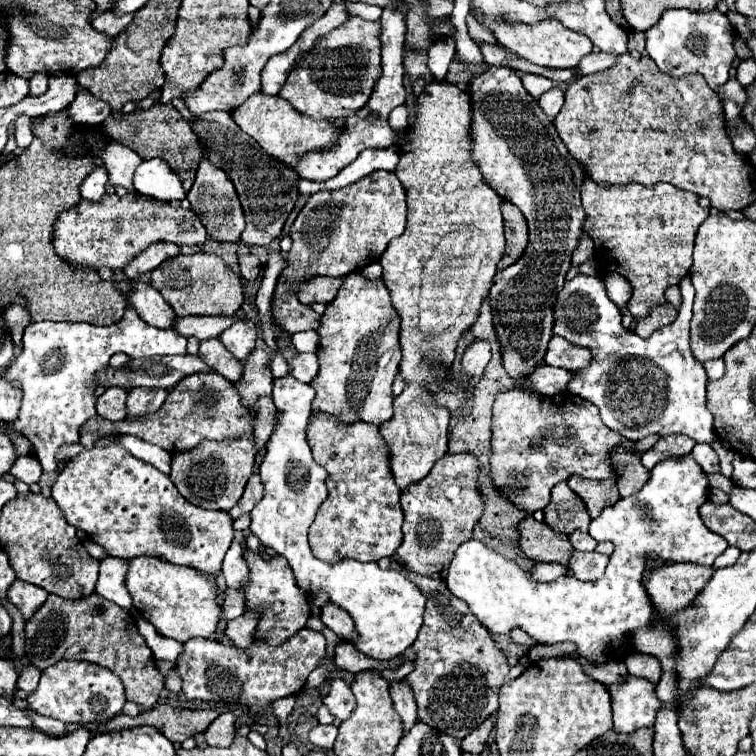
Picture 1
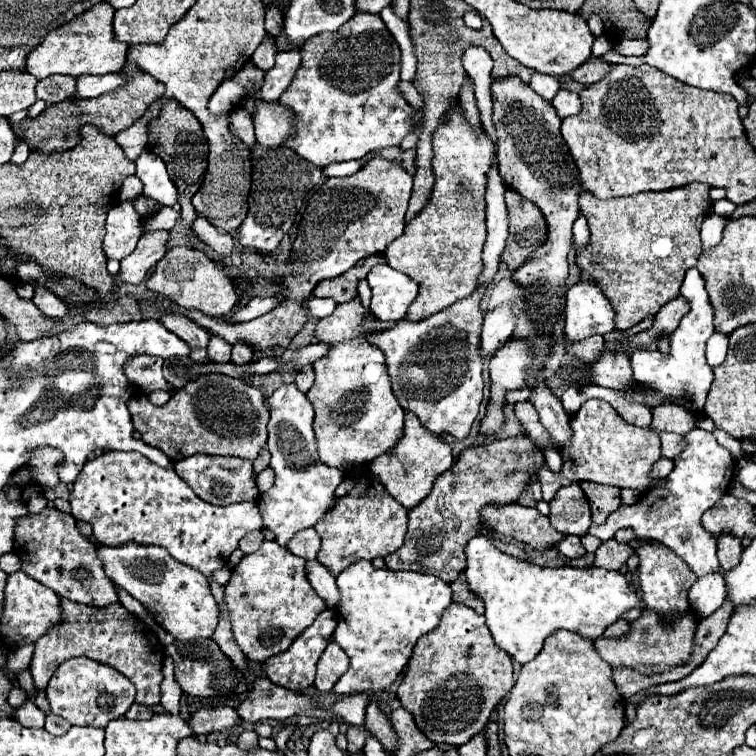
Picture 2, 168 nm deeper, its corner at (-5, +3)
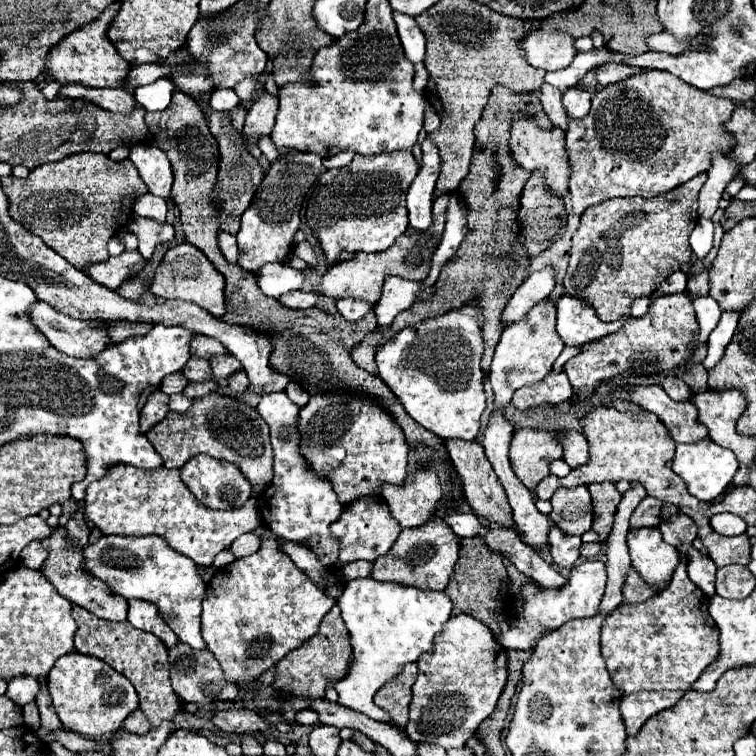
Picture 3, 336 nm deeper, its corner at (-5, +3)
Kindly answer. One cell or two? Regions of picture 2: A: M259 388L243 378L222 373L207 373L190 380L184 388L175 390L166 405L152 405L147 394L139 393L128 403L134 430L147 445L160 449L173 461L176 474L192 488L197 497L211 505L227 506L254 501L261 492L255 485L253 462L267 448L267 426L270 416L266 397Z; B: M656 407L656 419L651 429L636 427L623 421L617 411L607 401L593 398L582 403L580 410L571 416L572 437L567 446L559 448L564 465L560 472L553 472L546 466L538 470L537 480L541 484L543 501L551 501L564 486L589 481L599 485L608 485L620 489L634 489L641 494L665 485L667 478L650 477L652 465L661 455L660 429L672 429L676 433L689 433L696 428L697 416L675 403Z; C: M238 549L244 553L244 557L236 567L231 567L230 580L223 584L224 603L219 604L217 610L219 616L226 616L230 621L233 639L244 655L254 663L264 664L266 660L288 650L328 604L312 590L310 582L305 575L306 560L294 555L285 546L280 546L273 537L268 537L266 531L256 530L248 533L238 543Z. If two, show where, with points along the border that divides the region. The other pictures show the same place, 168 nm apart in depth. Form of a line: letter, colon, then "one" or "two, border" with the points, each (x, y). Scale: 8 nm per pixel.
A: two, border (252, 462), (237, 456), (198, 452), (185, 456), (173, 463)
B: one
C: two, border (267, 536), (255, 550), (245, 554)

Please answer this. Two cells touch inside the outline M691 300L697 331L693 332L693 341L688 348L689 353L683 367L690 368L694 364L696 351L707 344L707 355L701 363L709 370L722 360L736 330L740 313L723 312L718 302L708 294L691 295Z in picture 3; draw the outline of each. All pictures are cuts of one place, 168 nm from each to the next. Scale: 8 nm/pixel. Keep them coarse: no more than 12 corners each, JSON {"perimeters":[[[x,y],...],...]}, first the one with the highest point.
{"perimeters":[[[691,295],[697,331],[683,367],[694,364],[696,351],[707,344],[723,311],[710,295]],[[723,312],[701,361],[707,370],[722,360],[740,313]]]}

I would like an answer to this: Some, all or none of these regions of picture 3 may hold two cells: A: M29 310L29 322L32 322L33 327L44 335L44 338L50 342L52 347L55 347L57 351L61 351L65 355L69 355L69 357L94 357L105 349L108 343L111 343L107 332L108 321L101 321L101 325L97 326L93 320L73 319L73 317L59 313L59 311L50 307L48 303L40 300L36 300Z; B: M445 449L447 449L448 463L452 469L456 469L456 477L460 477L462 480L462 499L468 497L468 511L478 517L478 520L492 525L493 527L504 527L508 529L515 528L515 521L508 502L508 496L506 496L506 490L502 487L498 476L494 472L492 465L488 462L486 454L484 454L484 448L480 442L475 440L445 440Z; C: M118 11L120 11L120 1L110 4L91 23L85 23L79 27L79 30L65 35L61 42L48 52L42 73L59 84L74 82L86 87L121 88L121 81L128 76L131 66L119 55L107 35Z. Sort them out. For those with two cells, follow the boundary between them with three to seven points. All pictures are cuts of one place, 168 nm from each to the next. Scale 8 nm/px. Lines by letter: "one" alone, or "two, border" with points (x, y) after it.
A: one
B: one
C: one

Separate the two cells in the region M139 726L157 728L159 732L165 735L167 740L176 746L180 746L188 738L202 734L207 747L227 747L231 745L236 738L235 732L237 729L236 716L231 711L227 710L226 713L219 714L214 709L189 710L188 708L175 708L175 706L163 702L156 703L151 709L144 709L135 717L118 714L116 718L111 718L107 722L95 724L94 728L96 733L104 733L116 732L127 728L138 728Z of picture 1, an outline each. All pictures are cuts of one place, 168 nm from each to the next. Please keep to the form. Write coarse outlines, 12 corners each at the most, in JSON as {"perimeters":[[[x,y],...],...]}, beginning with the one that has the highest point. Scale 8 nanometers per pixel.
{"perimeters":[[[158,702],[135,717],[118,714],[96,733],[151,726],[172,744],[205,733],[220,714]],[[227,710],[202,736],[207,747],[227,747],[236,738],[236,716]]]}

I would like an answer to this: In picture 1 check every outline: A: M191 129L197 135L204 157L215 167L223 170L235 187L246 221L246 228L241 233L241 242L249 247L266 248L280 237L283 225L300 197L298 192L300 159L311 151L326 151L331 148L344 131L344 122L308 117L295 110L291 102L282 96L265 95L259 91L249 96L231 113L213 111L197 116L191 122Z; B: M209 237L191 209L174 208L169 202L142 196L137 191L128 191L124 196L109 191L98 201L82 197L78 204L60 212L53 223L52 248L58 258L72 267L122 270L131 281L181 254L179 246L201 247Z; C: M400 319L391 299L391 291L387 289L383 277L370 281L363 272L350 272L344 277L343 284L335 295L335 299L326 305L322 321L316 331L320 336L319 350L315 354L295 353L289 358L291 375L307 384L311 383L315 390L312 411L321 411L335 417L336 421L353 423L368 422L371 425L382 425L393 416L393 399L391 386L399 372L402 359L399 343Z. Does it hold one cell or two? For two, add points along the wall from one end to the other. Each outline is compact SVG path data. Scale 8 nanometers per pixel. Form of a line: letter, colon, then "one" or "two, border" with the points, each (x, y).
A: two, border (230, 113), (236, 125), (248, 133), (266, 153), (269, 153), (297, 171)
B: two, border (179, 245), (166, 241), (156, 241), (148, 245), (121, 269)
C: two, border (316, 352), (318, 371), (309, 382)

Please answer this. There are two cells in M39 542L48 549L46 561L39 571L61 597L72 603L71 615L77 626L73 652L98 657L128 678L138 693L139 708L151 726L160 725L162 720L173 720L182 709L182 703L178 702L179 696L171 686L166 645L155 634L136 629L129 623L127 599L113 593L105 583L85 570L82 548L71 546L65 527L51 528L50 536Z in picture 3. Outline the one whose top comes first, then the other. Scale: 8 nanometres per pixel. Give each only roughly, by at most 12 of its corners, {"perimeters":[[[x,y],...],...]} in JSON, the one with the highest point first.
{"perimeters":[[[65,527],[39,540],[39,571],[61,597],[108,621],[127,620],[127,599],[85,570]],[[72,604],[73,652],[128,678],[151,726],[182,703],[168,648],[129,620]]]}

